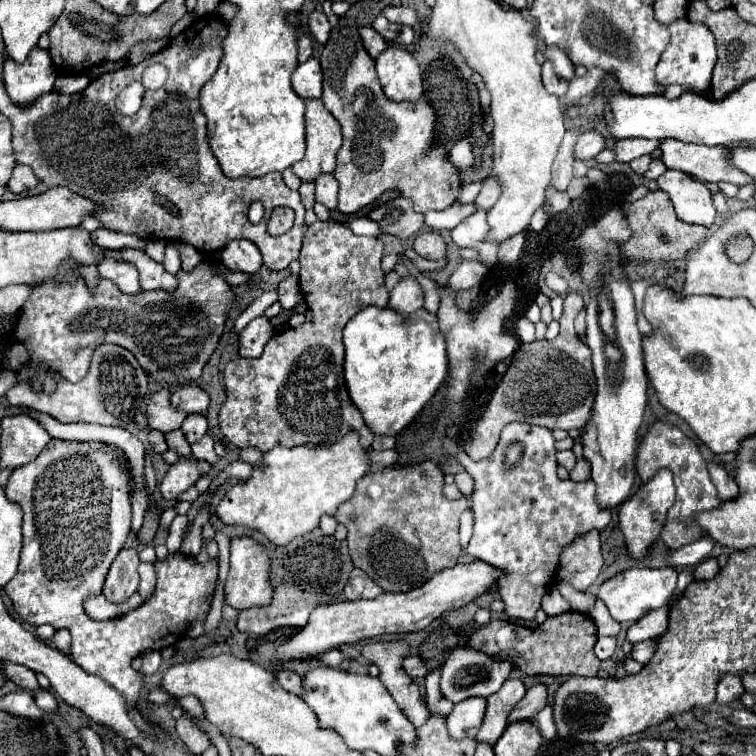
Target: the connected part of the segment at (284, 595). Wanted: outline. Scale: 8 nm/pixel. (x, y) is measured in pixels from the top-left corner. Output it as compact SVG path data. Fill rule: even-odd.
M279 584L269 606L239 612L237 628L249 636L265 636L281 626L303 628L311 610L325 602L327 598L323 594L301 592L295 584Z

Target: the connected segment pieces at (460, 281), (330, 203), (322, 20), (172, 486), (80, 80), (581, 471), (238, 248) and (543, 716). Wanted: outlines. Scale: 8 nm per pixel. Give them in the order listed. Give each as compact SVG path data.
M463 260L459 264L459 268L451 274L447 286L453 292L467 290L467 288L473 288L473 286L479 286L485 274L487 274L487 268L481 262L477 262L477 260Z
M321 174L315 180L315 200L325 204L329 210L337 208L337 192L339 192L339 184L333 174Z
M311 12L309 18L307 18L307 26L309 26L309 32L315 36L315 40L319 44L327 42L331 26L329 26L329 22L327 22L327 18L325 18L323 12Z
M179 456L179 460L175 464L171 464L169 472L161 480L159 488L161 488L163 498L165 500L177 500L179 494L189 490L201 478L201 474L209 474L209 472L211 472L209 462Z
M71 74L71 76L59 76L55 80L55 92L63 92L63 94L75 94L79 90L85 90L85 86L89 86L89 78L85 74Z
M581 458L581 460L577 462L577 466L569 472L569 478L571 478L571 480L579 480L579 482L589 480L589 478L591 478L591 466L589 466L589 462L587 462L585 458Z
M233 240L221 252L221 262L233 272L255 274L263 266L259 248L247 240Z
M545 706L545 708L533 718L533 722L539 726L539 730L541 730L541 734L543 734L545 740L555 738L557 726L555 726L555 720L553 720L553 706Z

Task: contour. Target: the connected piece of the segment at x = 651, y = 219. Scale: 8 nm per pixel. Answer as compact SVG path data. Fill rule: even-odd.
M663 190L649 192L645 198L625 204L623 210L633 232L631 238L621 244L625 262L675 262L685 258L687 252L691 252L707 236L707 228L677 218L671 198L667 198Z

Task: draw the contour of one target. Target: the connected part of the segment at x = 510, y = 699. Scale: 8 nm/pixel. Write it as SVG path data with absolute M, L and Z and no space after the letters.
M517 678L505 680L501 690L487 698L485 720L483 720L481 730L475 736L475 740L495 744L499 740L499 736L503 734L505 726L507 726L509 712L517 706L517 702L523 698L525 692L527 692L527 688L525 688L525 684L521 680L517 680Z

